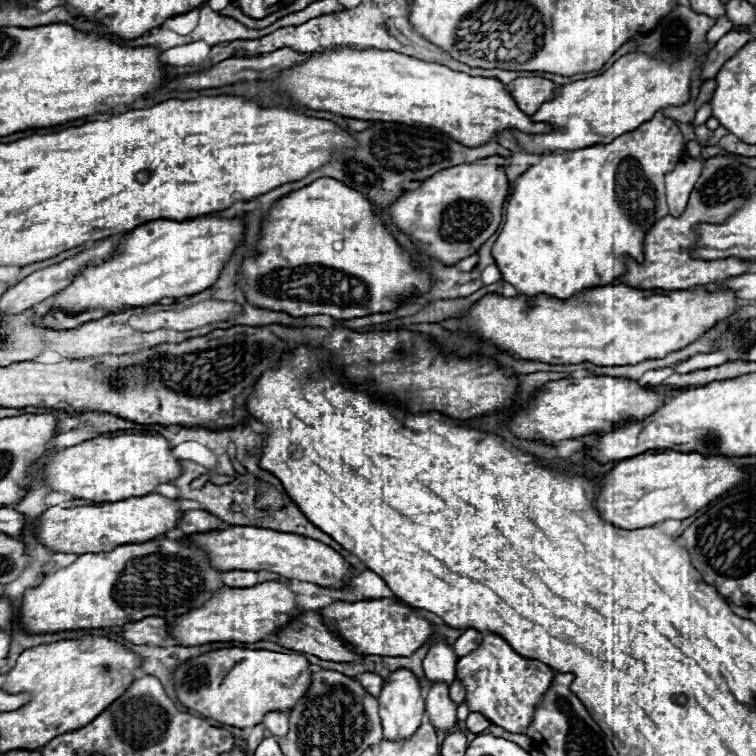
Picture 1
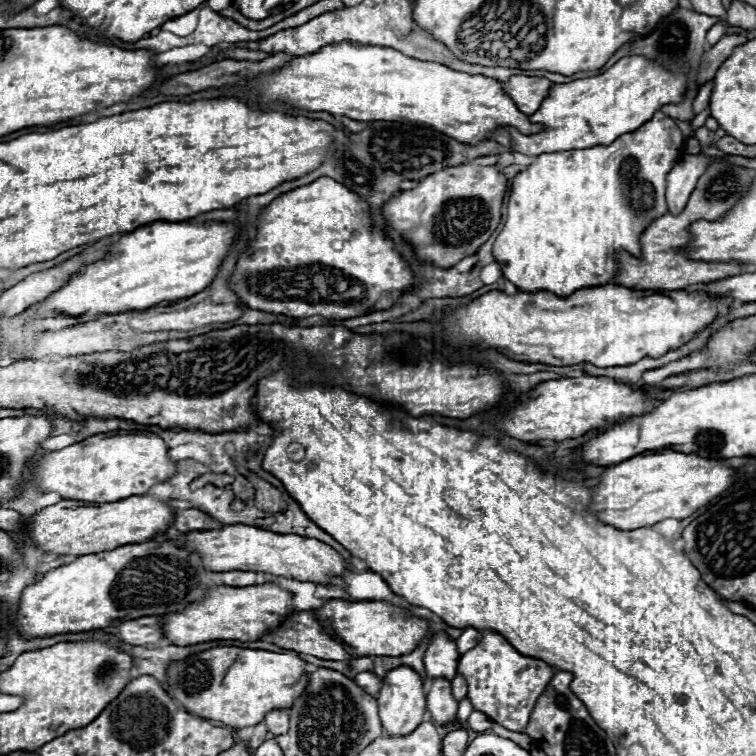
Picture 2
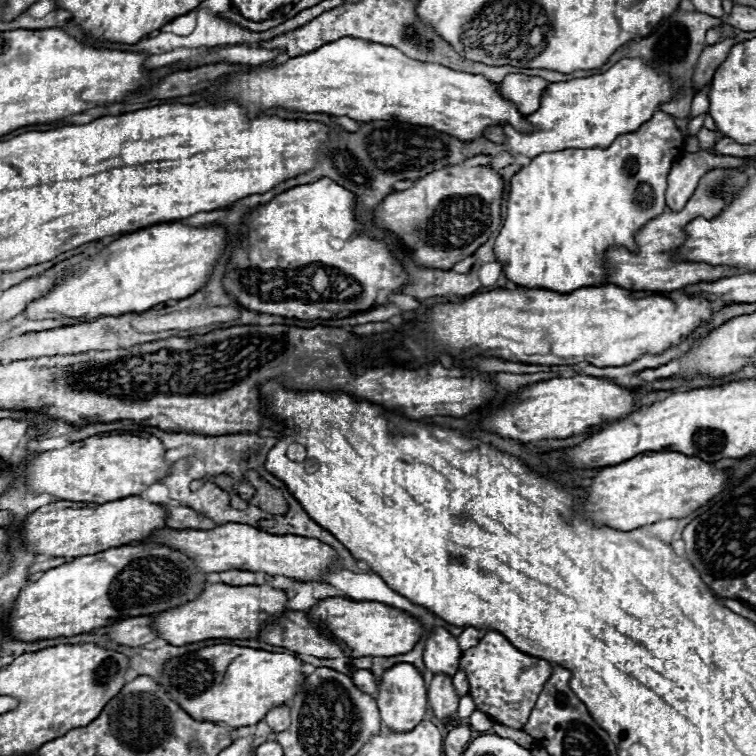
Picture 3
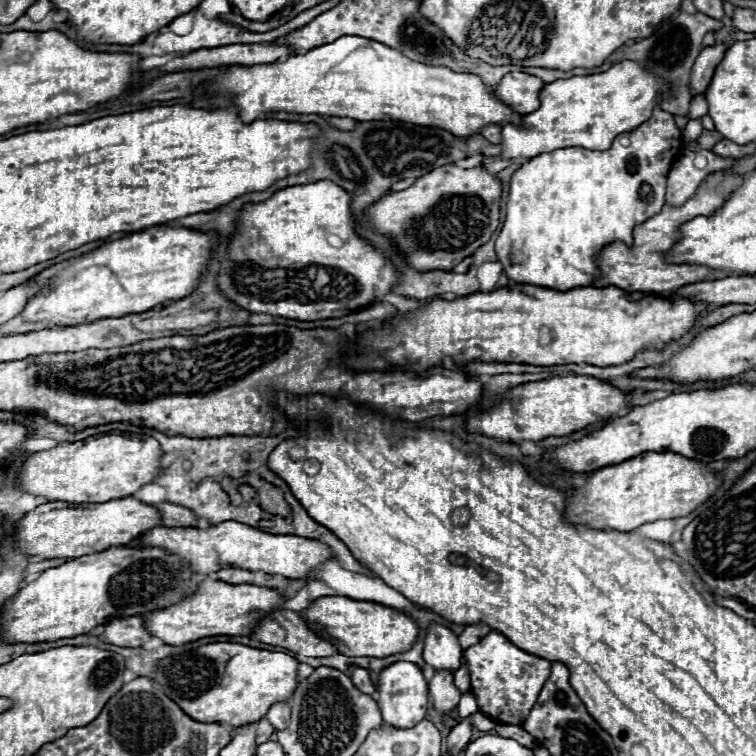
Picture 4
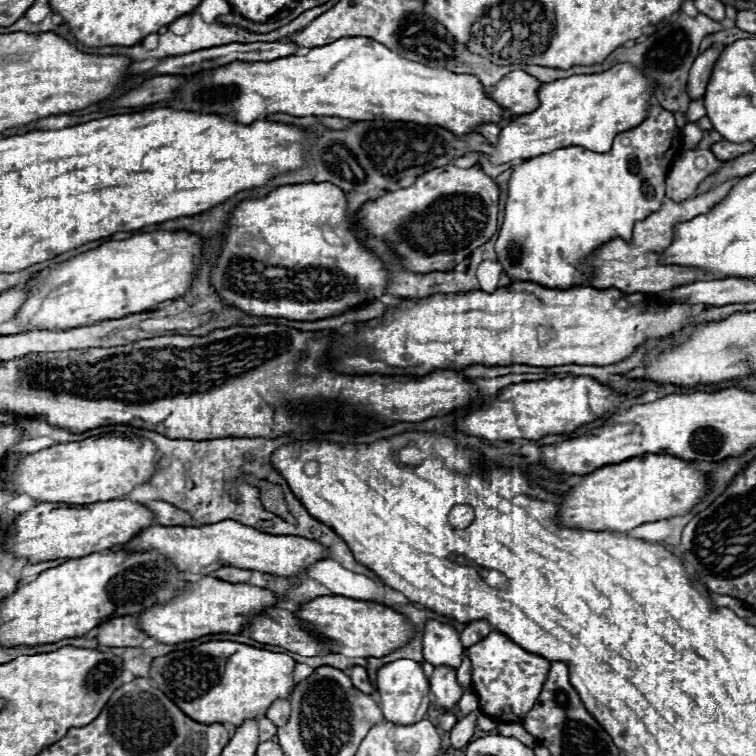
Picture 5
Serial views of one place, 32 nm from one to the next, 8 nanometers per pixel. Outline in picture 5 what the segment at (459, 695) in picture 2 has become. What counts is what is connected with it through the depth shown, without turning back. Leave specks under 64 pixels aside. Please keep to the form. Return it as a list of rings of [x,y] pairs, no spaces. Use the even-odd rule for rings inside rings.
[[[464,652],[464,656],[462,656],[462,664],[458,666],[458,682],[460,682],[460,686],[462,688],[468,688],[470,684],[472,684],[472,668],[470,668],[470,658],[468,658],[468,654]]]

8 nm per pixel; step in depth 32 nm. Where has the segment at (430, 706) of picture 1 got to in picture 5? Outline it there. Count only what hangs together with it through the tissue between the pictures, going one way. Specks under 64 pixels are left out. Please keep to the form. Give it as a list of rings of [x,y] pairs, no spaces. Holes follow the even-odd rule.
[[[450,666],[434,668],[434,674],[430,676],[430,690],[436,696],[438,708],[452,708],[464,694],[462,686],[456,680],[456,668]]]

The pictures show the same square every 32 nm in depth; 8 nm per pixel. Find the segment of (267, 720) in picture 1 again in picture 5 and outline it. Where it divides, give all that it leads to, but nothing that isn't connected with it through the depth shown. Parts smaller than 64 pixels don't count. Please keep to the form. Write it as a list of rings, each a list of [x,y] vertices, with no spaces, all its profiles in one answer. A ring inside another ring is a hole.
[[[290,698],[274,700],[274,704],[266,712],[266,718],[270,718],[276,726],[284,726],[290,718]]]

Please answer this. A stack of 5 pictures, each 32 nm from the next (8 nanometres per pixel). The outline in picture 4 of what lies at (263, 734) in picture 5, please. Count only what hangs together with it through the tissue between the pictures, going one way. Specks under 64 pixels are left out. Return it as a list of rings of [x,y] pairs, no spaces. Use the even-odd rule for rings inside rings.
[[[266,718],[258,720],[258,738],[256,738],[256,742],[258,742],[258,744],[268,742],[268,740],[270,740],[270,736],[272,736],[274,732],[276,732],[276,730],[274,730],[274,726],[272,726]]]

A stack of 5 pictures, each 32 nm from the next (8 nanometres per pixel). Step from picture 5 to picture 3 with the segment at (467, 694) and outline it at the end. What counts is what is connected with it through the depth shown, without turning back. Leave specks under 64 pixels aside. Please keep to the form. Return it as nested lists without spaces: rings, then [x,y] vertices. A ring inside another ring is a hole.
[[[470,694],[462,696],[462,698],[460,698],[460,706],[458,706],[458,718],[460,718],[460,720],[466,720],[474,710],[476,710],[476,704],[474,704],[472,696],[470,696]]]

